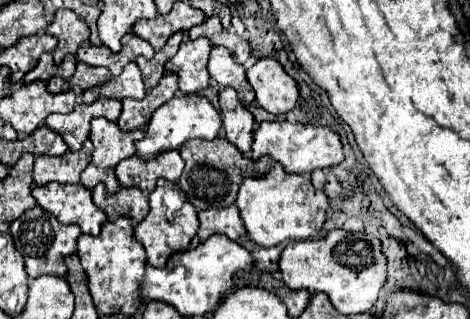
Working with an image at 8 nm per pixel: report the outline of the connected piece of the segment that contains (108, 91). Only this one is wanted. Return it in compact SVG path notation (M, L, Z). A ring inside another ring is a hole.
M130 62L130 64L126 64L126 68L120 76L112 78L106 84L98 84L98 86L84 90L82 100L84 100L84 104L90 104L90 102L94 102L96 98L102 98L102 96L116 98L116 100L124 100L124 98L140 100L140 98L144 98L144 94L146 94L146 88L144 88L144 82L142 82L140 68L136 66L136 62Z

